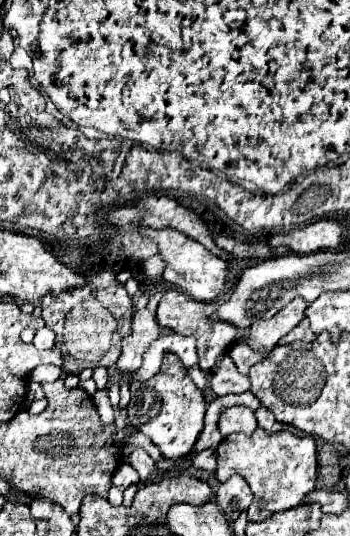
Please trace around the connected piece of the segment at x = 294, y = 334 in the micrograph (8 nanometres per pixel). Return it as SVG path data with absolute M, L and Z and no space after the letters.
M303 318L287 336L283 336L283 338L281 338L281 344L289 344L289 342L295 342L295 340L307 340L307 342L315 340L315 334L311 336L309 320L307 320L307 318Z

